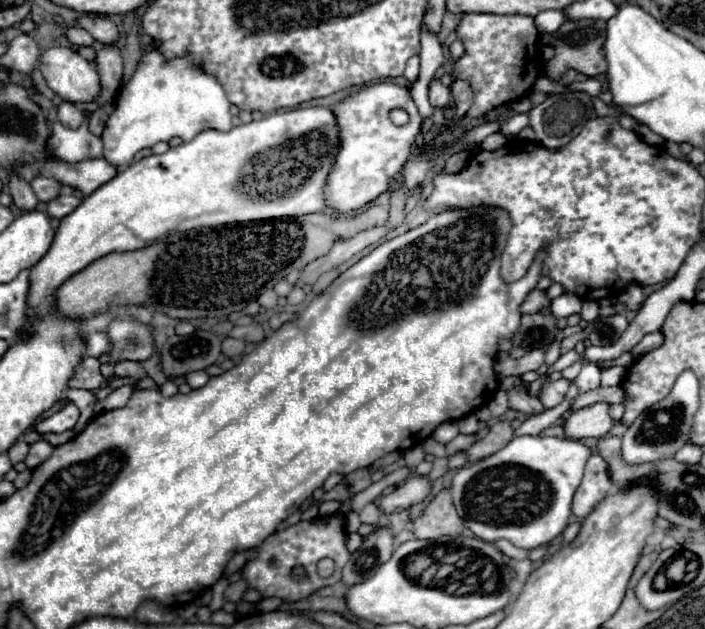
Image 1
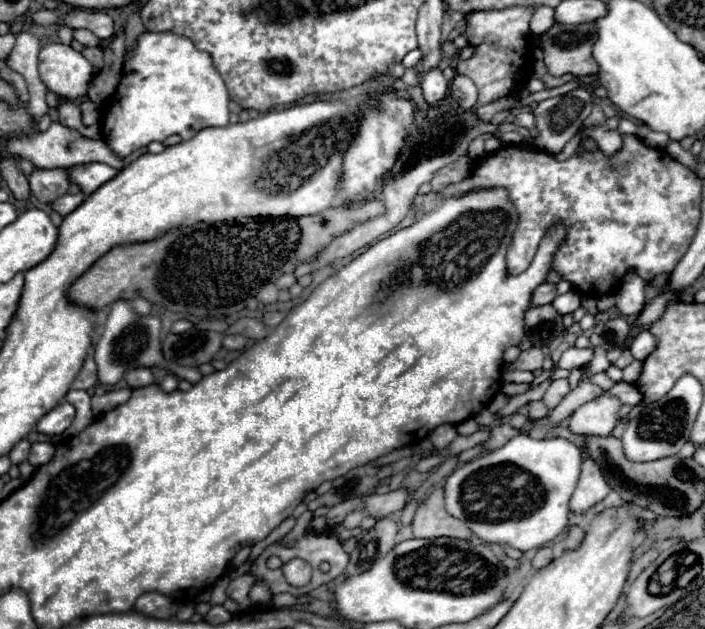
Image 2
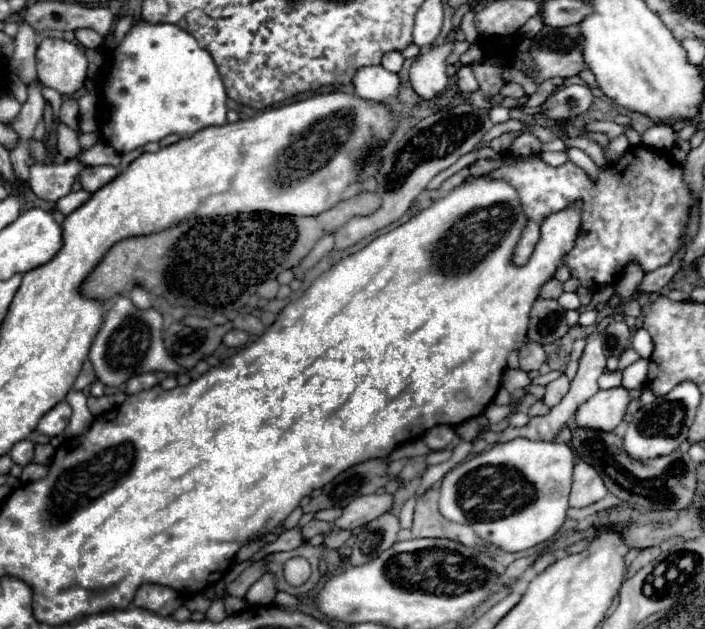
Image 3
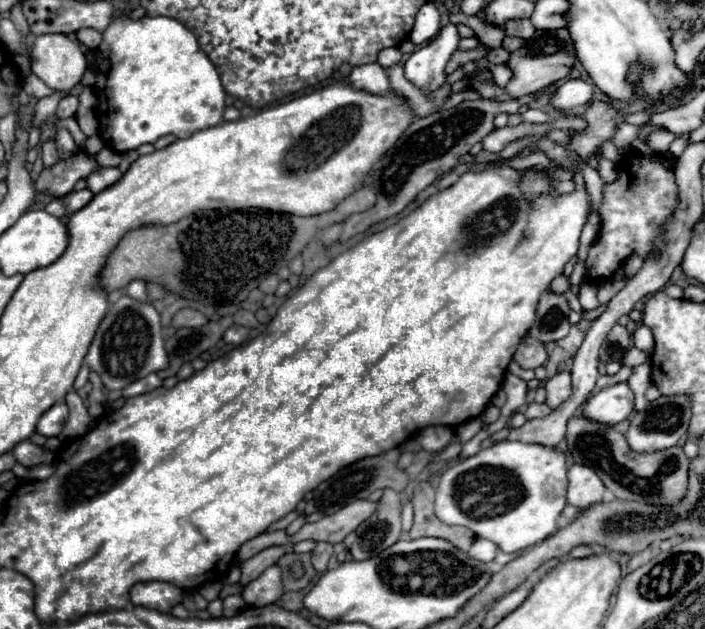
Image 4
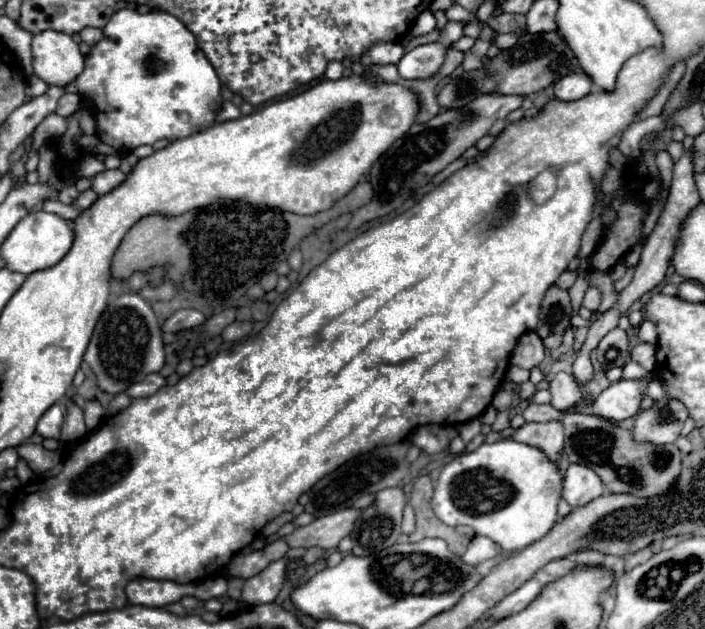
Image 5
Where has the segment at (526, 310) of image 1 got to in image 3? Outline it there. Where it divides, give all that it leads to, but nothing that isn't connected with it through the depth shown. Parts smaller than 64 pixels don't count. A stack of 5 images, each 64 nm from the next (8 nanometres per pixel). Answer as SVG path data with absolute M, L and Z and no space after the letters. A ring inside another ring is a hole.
M548 280L542 288L540 288L540 292L538 292L538 298L558 298L562 294L562 282L558 282L558 280Z

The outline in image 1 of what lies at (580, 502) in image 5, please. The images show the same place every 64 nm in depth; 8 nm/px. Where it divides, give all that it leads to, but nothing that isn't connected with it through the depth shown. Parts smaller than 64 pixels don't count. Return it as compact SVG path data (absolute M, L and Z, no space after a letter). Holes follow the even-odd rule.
M594 452L586 462L582 484L574 494L572 514L576 518L586 518L592 512L592 508L612 492L616 492L616 486L608 476L608 464L604 464L604 458L598 452Z

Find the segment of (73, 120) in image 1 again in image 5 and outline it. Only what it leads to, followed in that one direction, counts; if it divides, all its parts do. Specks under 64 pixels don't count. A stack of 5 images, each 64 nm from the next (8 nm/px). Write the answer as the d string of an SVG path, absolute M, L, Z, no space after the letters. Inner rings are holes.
M66 92L66 94L58 100L56 114L68 118L68 116L72 116L72 114L80 108L80 104L82 104L82 96L80 96L80 94L68 94L68 92Z

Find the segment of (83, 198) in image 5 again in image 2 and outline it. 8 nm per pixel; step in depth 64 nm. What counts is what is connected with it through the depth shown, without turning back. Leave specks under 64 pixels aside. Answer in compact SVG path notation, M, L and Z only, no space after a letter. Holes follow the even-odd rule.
M82 192L80 194L64 194L64 196L60 196L58 200L52 202L52 210L58 212L60 216L66 216L72 210L76 210L82 204L82 200L84 200L84 194Z

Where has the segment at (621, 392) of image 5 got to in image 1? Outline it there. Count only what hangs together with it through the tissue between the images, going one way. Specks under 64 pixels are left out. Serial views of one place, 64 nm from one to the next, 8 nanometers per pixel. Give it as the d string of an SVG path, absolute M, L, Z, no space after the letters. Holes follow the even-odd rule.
M592 404L574 410L562 424L566 438L602 438L612 428L612 418L608 414L608 404Z

